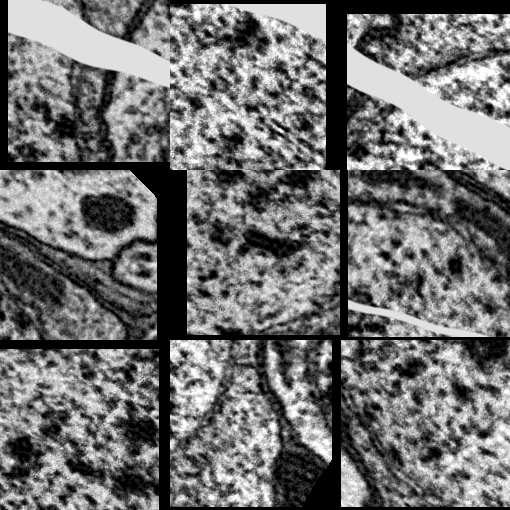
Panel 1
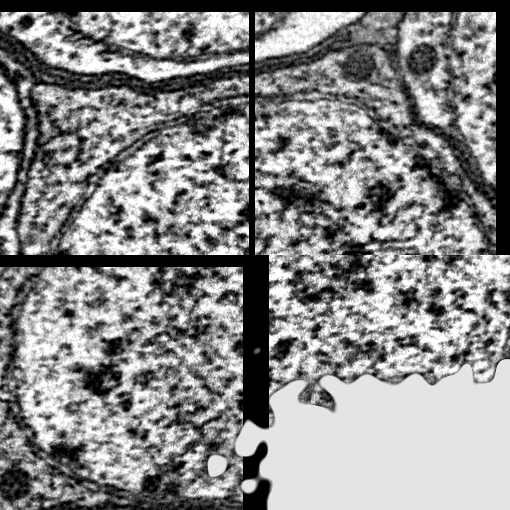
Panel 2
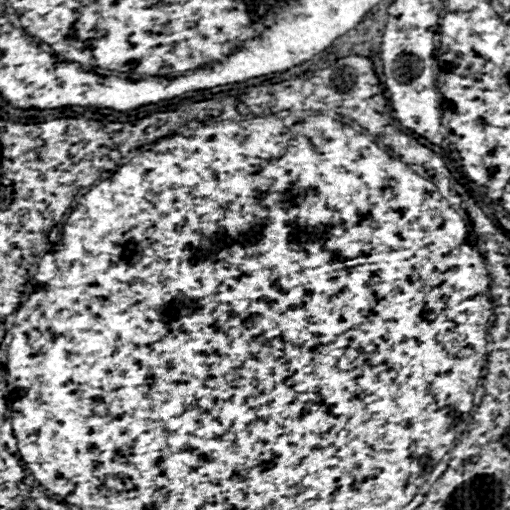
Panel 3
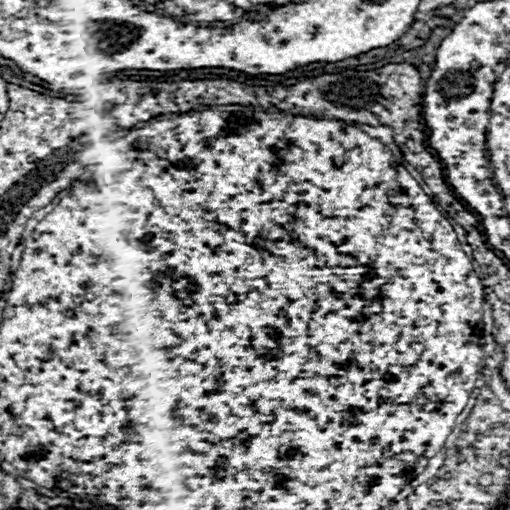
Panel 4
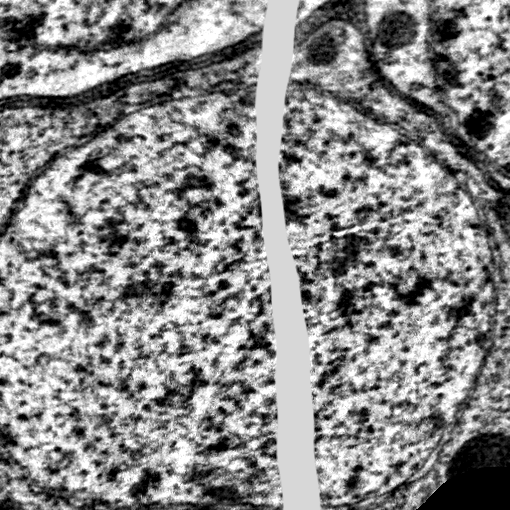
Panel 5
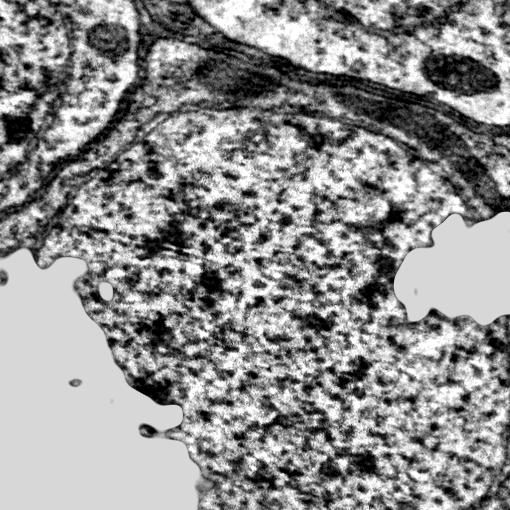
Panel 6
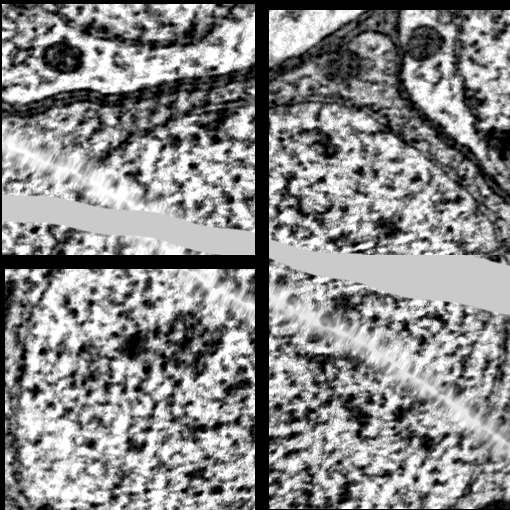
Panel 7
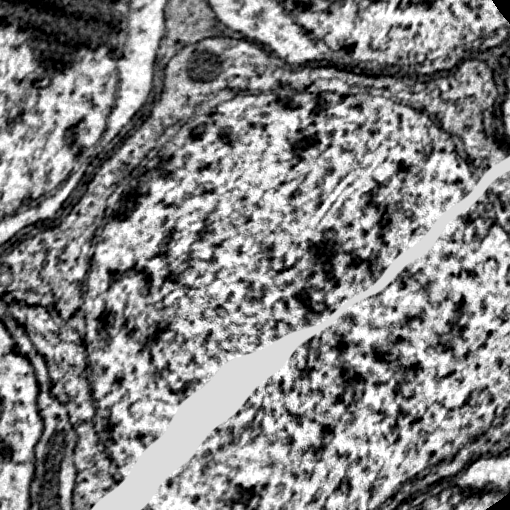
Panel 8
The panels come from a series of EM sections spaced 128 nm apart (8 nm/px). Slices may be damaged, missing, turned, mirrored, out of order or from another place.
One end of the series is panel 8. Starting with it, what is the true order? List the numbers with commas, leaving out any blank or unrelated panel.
8, 2, 3, 5, 7, 4, 6, 1

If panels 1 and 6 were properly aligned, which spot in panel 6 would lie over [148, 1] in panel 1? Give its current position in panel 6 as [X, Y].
[132, 56]

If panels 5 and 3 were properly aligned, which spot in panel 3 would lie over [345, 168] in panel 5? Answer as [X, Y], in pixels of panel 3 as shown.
[355, 198]

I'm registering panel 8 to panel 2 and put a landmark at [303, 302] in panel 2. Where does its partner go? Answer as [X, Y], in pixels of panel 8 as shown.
[320, 314]

